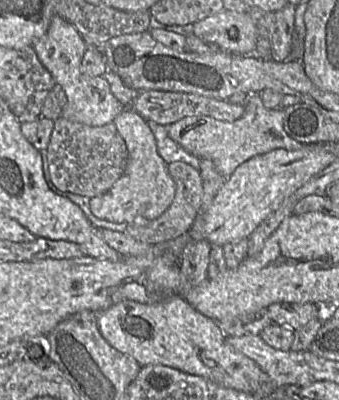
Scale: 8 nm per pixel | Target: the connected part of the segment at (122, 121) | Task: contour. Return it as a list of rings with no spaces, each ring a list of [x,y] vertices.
[[[130,108],[124,109],[113,121],[128,150],[124,174],[104,194],[90,198],[94,216],[115,223],[129,223],[140,216],[147,220],[160,217],[171,205],[176,184],[168,172],[167,163],[157,151],[157,143],[148,121]]]

